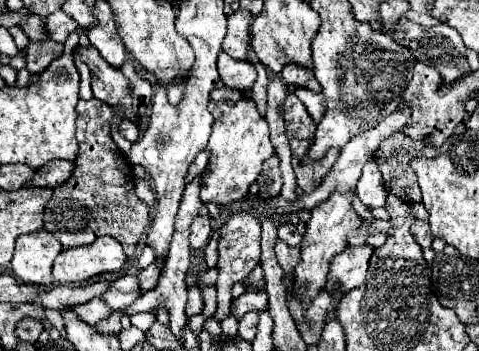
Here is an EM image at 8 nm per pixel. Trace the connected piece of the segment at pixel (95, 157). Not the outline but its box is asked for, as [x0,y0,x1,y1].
[43,99,149,257]

